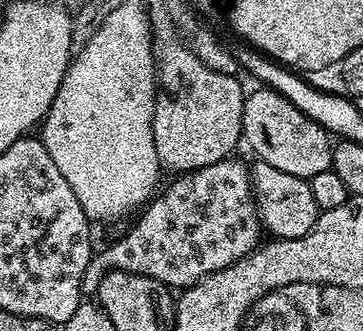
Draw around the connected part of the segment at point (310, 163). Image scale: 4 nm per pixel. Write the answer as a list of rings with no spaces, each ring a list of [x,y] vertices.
[[[257,88],[245,99],[243,108],[244,145],[250,146],[257,153],[260,161],[279,168],[279,172],[291,172],[291,176],[311,179],[319,172],[327,172],[333,164],[334,139],[329,131],[324,130],[315,120],[311,120],[291,100],[268,88]]]

